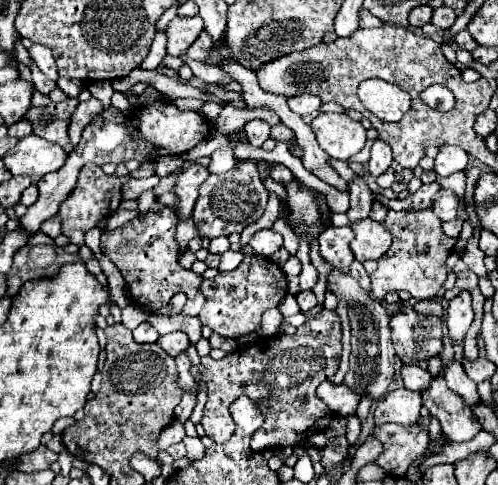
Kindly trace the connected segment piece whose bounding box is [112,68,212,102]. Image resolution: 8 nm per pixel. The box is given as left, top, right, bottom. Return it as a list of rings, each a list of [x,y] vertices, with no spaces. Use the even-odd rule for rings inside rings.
[[[134,70],[130,76],[126,76],[124,80],[116,79],[112,81],[112,87],[115,91],[125,93],[128,88],[132,88],[136,82],[150,82],[158,92],[166,94],[166,100],[178,100],[178,98],[198,98],[202,102],[210,102],[210,94],[192,88],[190,84],[180,84],[178,80],[168,78],[166,74],[158,72],[158,70]]]

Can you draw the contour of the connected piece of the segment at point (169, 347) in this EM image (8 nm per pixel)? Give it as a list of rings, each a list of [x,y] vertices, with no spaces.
[[[176,330],[176,332],[170,332],[170,334],[166,334],[166,336],[160,336],[160,338],[158,338],[158,344],[160,344],[160,348],[162,348],[164,352],[168,352],[170,356],[178,356],[178,354],[182,354],[182,352],[188,350],[190,340],[188,340],[186,332]]]

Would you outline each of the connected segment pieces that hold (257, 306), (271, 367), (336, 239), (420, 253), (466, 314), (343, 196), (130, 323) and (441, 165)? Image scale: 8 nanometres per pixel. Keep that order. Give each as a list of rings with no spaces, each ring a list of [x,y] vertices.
[[[246,254],[236,270],[218,274],[214,280],[202,280],[200,292],[206,298],[204,308],[198,314],[202,326],[212,328],[216,334],[224,338],[240,338],[242,334],[260,328],[262,314],[268,308],[276,308],[280,304],[280,300],[288,292],[288,284],[280,266],[274,264],[270,258],[258,254]]]
[[[336,310],[318,312],[316,316],[306,320],[292,336],[284,334],[266,338],[266,344],[254,342],[246,348],[238,348],[222,360],[204,356],[202,380],[206,382],[208,402],[204,408],[202,426],[206,430],[206,436],[210,436],[216,444],[230,440],[234,424],[228,406],[240,394],[252,396],[266,418],[264,426],[258,428],[258,432],[254,432],[252,436],[252,448],[256,452],[296,446],[308,440],[312,434],[322,432],[330,424],[334,414],[322,400],[316,398],[316,388],[324,380],[332,378],[332,374],[338,370],[340,356],[342,324]]]
[[[328,226],[318,238],[320,256],[336,268],[348,268],[354,260],[354,254],[350,250],[352,238],[354,238],[354,232],[350,226],[344,226],[344,228]]]
[[[426,208],[422,212],[394,212],[390,210],[384,226],[392,234],[392,246],[388,252],[378,260],[378,268],[374,274],[370,274],[372,290],[376,300],[384,300],[388,292],[410,292],[416,300],[428,300],[434,298],[436,292],[444,286],[448,278],[446,260],[452,254],[452,248],[456,244],[456,238],[450,238],[442,232],[442,222],[438,216],[434,216],[432,208]]]
[[[462,292],[454,300],[450,300],[450,306],[446,310],[446,326],[452,342],[464,342],[472,322],[474,322],[474,312],[470,306],[470,292]]]
[[[312,174],[312,178],[308,180],[308,186],[320,190],[322,194],[326,194],[326,198],[328,198],[328,206],[330,206],[332,212],[340,212],[340,214],[346,214],[346,212],[348,212],[348,208],[350,208],[348,192],[340,192],[340,190],[336,190],[336,188],[330,188],[328,184],[320,182],[314,174]]]
[[[128,304],[122,310],[122,324],[130,330],[134,330],[140,322],[146,322],[146,320],[148,320],[148,312],[136,304]]]
[[[444,146],[440,148],[440,154],[436,156],[434,172],[438,172],[440,176],[450,176],[454,172],[466,170],[466,166],[468,166],[468,154],[462,148]]]

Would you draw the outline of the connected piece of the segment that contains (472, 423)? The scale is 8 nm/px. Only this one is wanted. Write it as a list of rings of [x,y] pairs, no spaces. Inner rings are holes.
[[[442,376],[432,378],[430,388],[422,392],[422,400],[430,414],[440,420],[442,432],[450,442],[468,442],[482,430],[472,410],[462,404],[462,396],[450,392]]]

